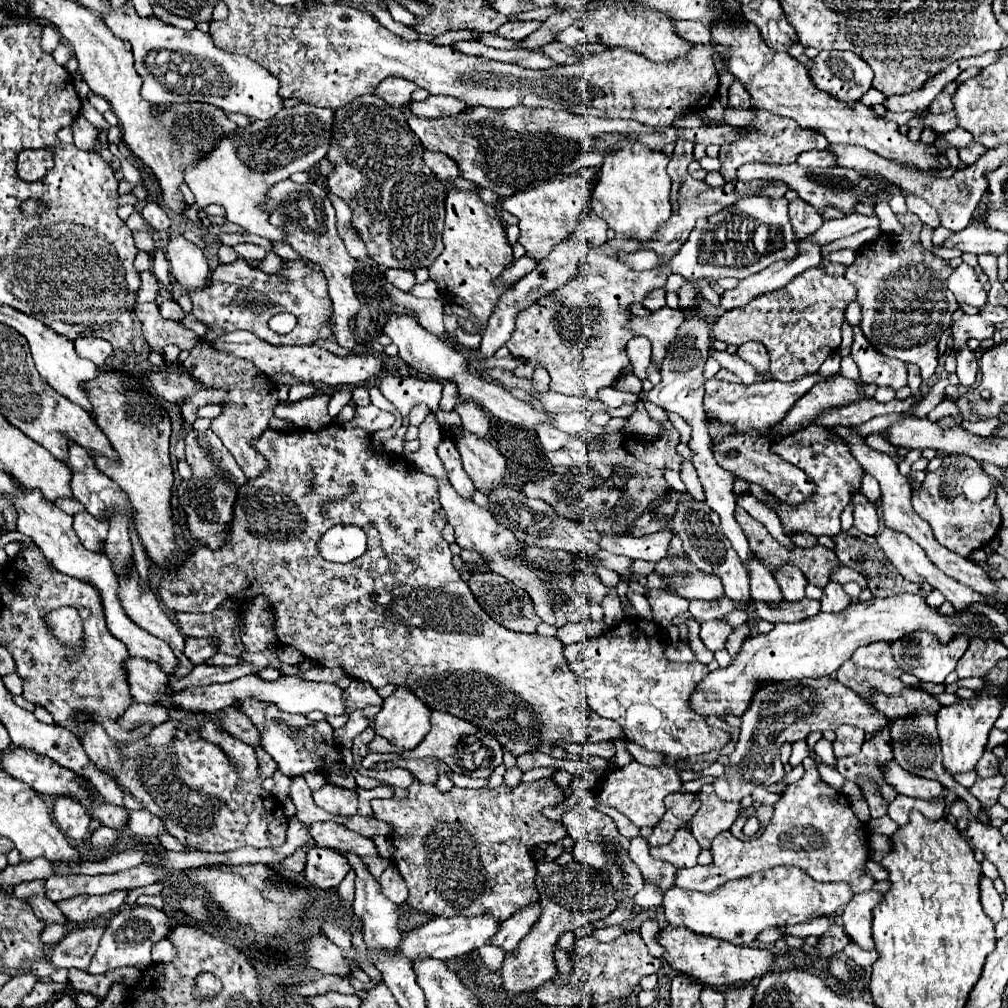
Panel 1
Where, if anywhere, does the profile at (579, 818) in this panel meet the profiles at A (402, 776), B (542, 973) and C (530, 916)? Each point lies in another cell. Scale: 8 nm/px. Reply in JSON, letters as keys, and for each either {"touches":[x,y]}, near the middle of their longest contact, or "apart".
{"A":"apart","B":{"touches":[598,869]},"C":"apart"}

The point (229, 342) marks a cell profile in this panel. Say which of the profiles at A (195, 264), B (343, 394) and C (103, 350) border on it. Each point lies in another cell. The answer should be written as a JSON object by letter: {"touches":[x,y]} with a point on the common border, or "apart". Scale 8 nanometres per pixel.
{"A":"apart","B":{"touches":[343,386]},"C":"apart"}

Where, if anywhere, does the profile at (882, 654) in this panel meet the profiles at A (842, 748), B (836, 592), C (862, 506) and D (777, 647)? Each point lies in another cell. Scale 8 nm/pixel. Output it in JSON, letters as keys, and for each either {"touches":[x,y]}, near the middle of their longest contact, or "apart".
{"A":"apart","B":"apart","C":"apart","D":{"touches":[870,643]}}

